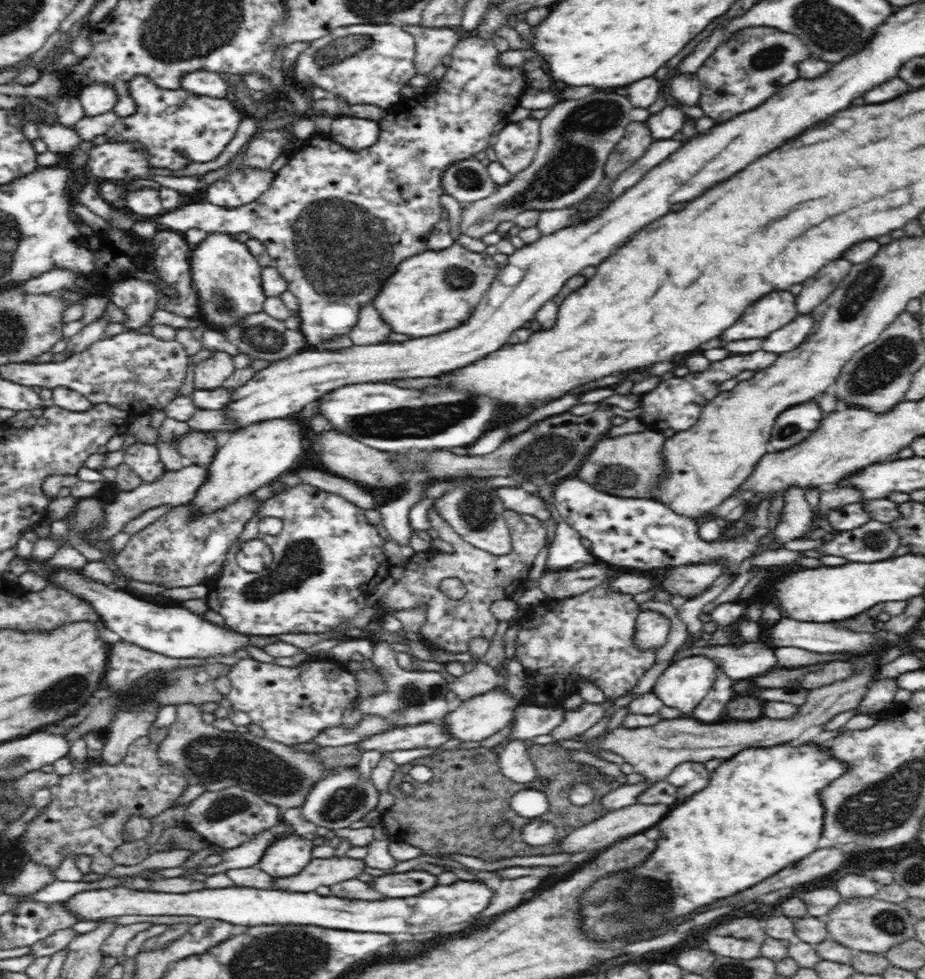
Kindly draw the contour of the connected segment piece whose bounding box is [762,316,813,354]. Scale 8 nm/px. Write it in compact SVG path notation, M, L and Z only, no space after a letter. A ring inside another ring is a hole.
M798 316L784 328L772 332L772 336L764 338L762 350L772 354L782 354L788 350L794 350L802 340L806 339L812 330L812 316Z

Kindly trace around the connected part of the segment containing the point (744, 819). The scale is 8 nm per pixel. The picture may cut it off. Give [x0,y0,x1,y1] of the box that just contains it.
[582,744,846,940]

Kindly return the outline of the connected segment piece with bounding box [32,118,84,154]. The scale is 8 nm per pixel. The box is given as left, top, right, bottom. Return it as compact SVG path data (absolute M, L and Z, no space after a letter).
M35 118L32 122L36 124L39 137L46 143L50 152L66 154L68 150L74 150L84 141L74 127L65 127L60 124L46 125Z

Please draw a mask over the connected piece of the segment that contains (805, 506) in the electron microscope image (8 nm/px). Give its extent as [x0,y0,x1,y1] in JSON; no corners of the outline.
[774,487,816,545]

